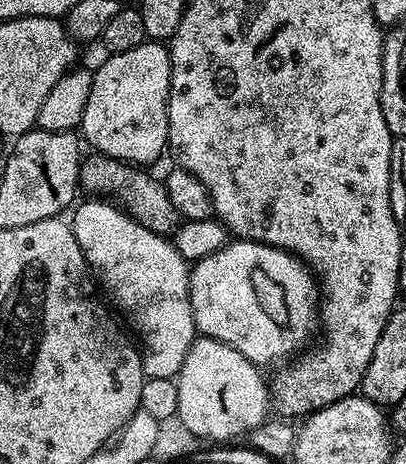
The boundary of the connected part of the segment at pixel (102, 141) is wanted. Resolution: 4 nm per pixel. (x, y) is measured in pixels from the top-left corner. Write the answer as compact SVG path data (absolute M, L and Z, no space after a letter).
M149 39L142 41L140 47L132 47L132 51L120 51L119 53L110 53L107 61L99 69L93 70L92 92L88 95L88 103L84 107L84 119L80 126L80 137L87 146L91 145L95 154L111 157L117 161L125 161L128 165L135 167L150 167L150 164L168 149L168 99L170 98L170 84L172 83L172 67L170 66L169 48L161 41L151 41Z

